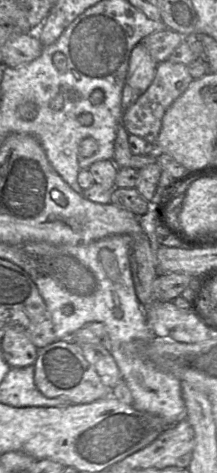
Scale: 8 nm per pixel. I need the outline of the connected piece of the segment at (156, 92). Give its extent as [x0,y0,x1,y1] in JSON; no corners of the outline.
[122,60,193,145]

